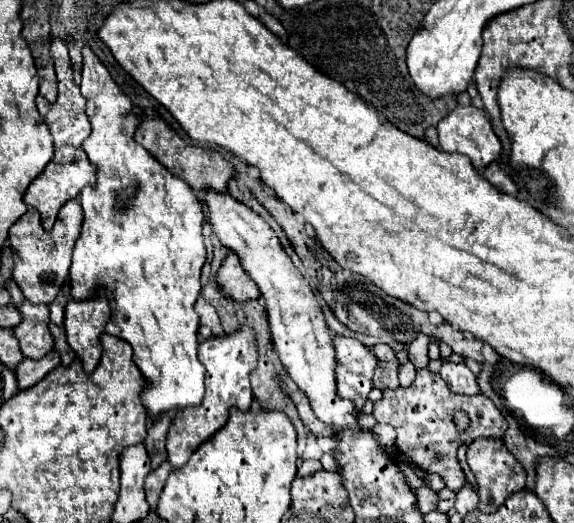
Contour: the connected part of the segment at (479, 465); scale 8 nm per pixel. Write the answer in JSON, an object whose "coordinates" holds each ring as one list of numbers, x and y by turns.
{"coordinates":[[476,438,470,446,468,446,468,466,472,470,472,474,476,476,478,482,478,496,480,502,484,504,492,504,492,506,502,506,504,500,512,494,524,488,526,482,526,472,522,468,522,464,512,456,512,452,504,446,504,442,500,438]]}

